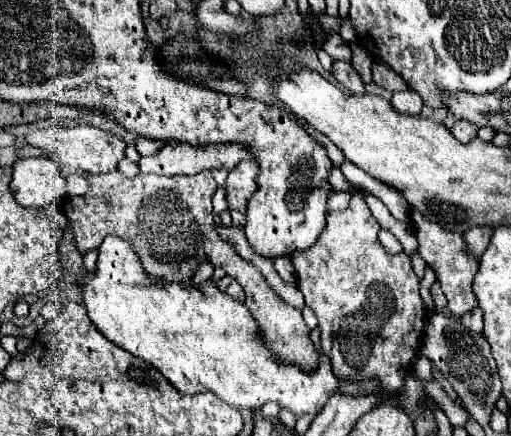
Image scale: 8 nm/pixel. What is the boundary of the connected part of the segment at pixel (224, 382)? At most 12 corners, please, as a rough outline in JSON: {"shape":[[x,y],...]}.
{"shape":[[119,236],[77,284],[91,322],[183,394],[319,414],[337,388],[277,364],[213,280],[149,278]]}

